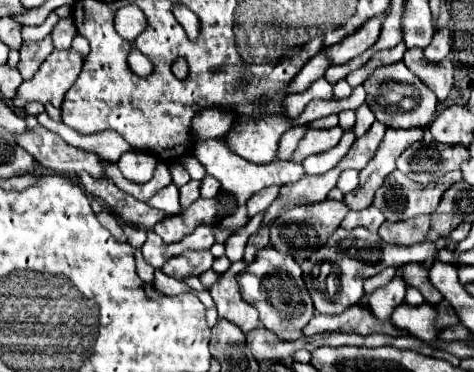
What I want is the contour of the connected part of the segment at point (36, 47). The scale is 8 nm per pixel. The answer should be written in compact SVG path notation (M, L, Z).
M45 37L43 41L37 41L37 43L23 43L19 50L20 60L17 65L22 77L31 79L35 75L39 65L47 59L45 51L47 51L47 55L51 55L51 51L53 51L51 37Z

